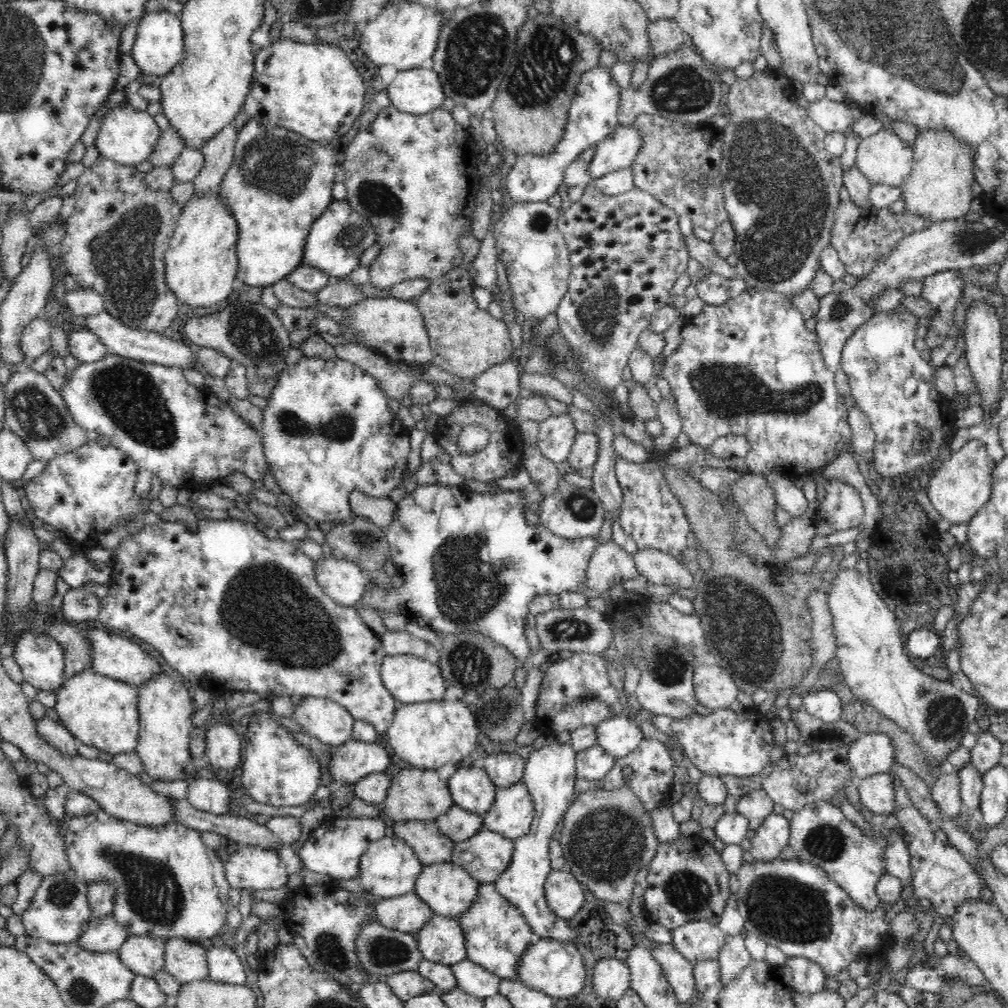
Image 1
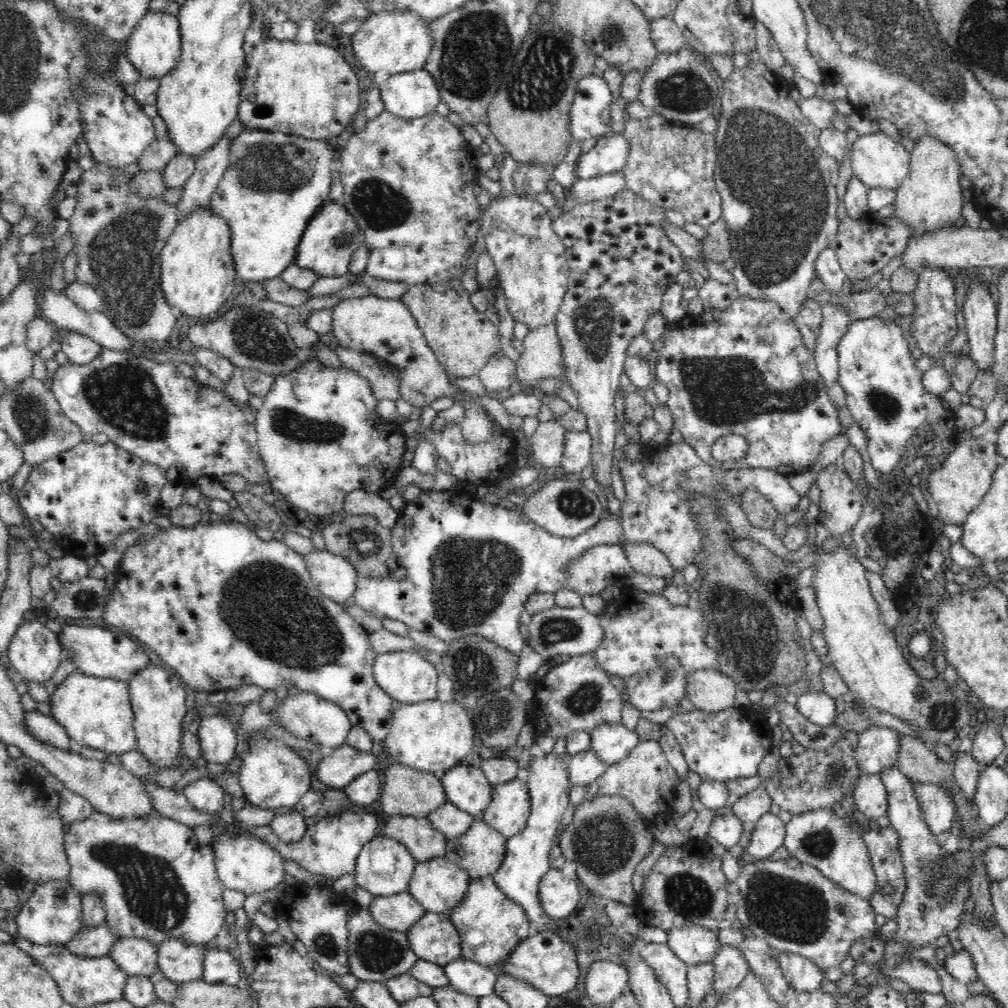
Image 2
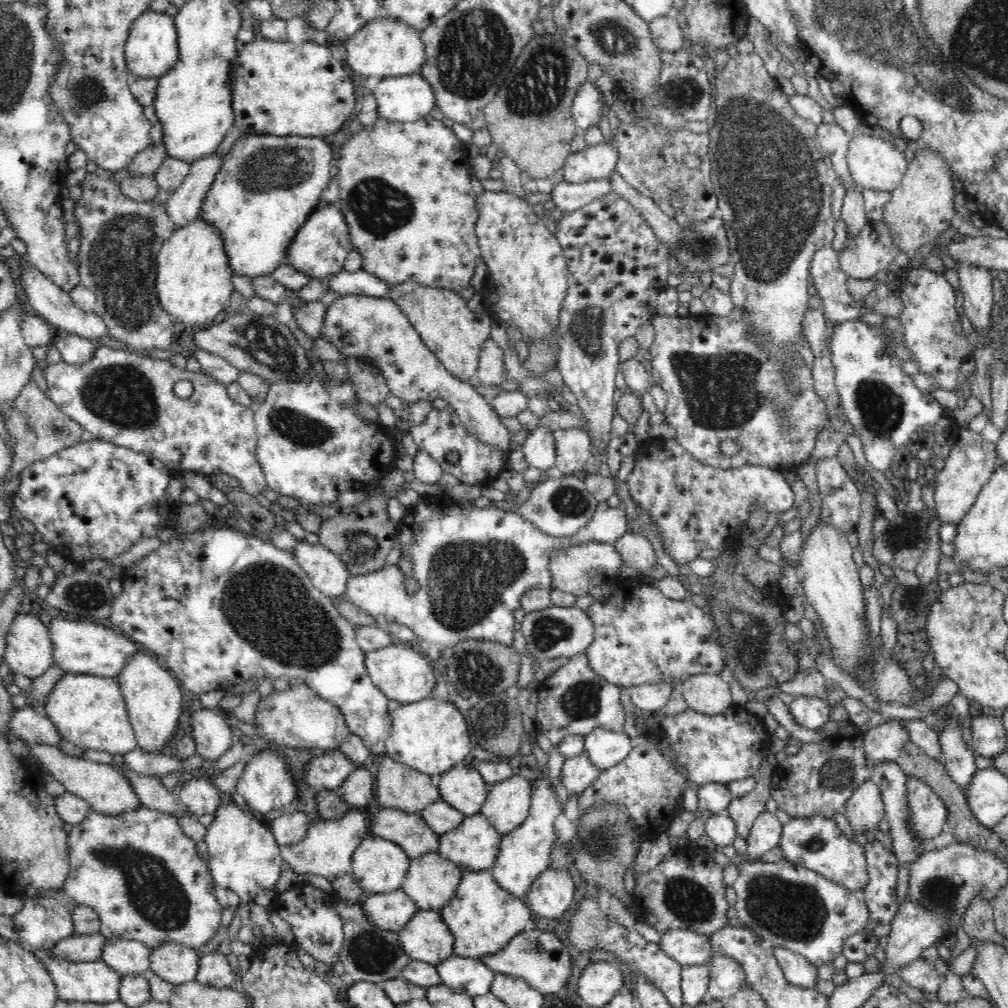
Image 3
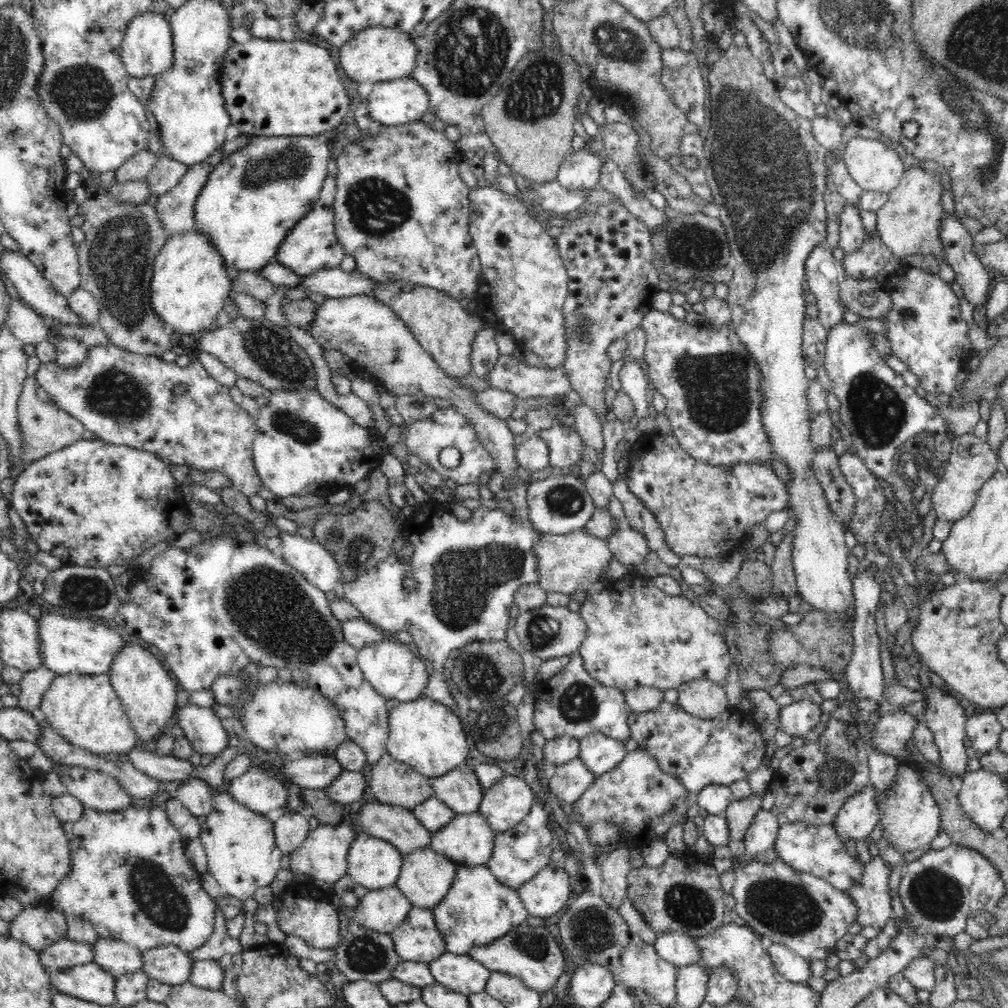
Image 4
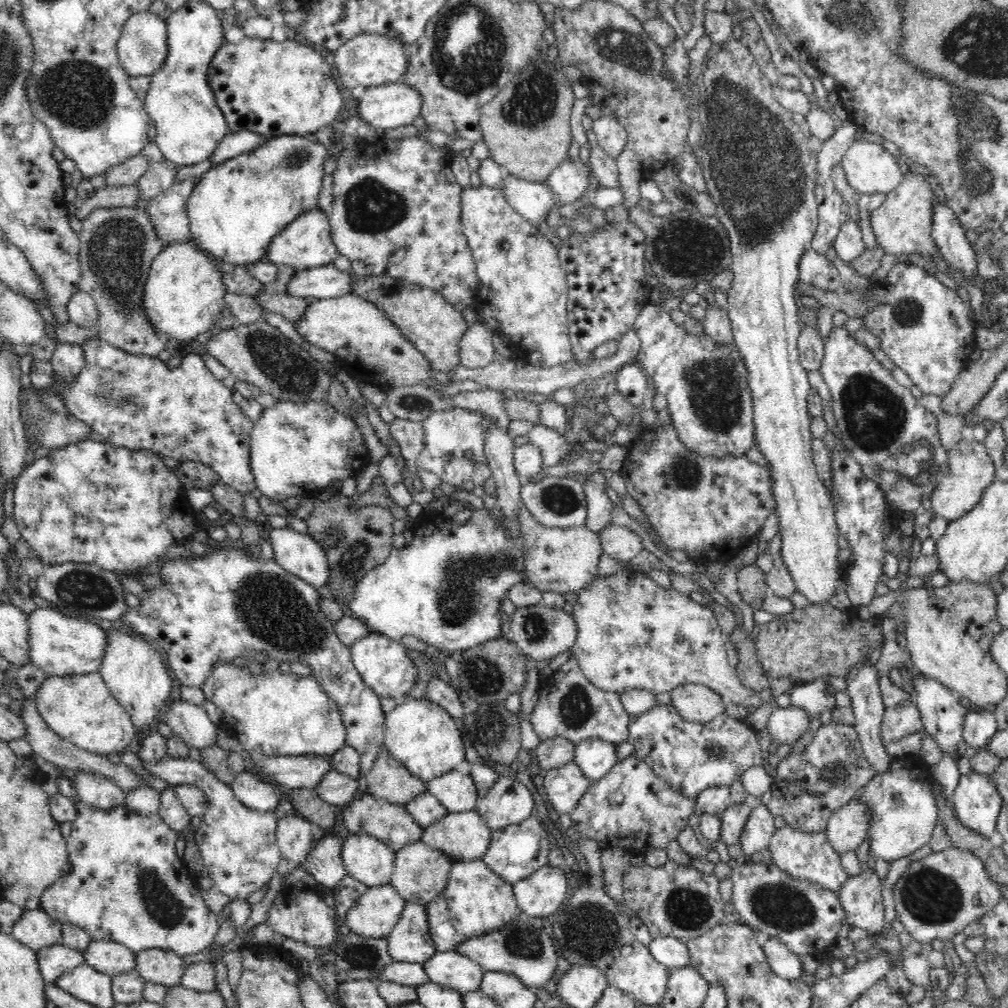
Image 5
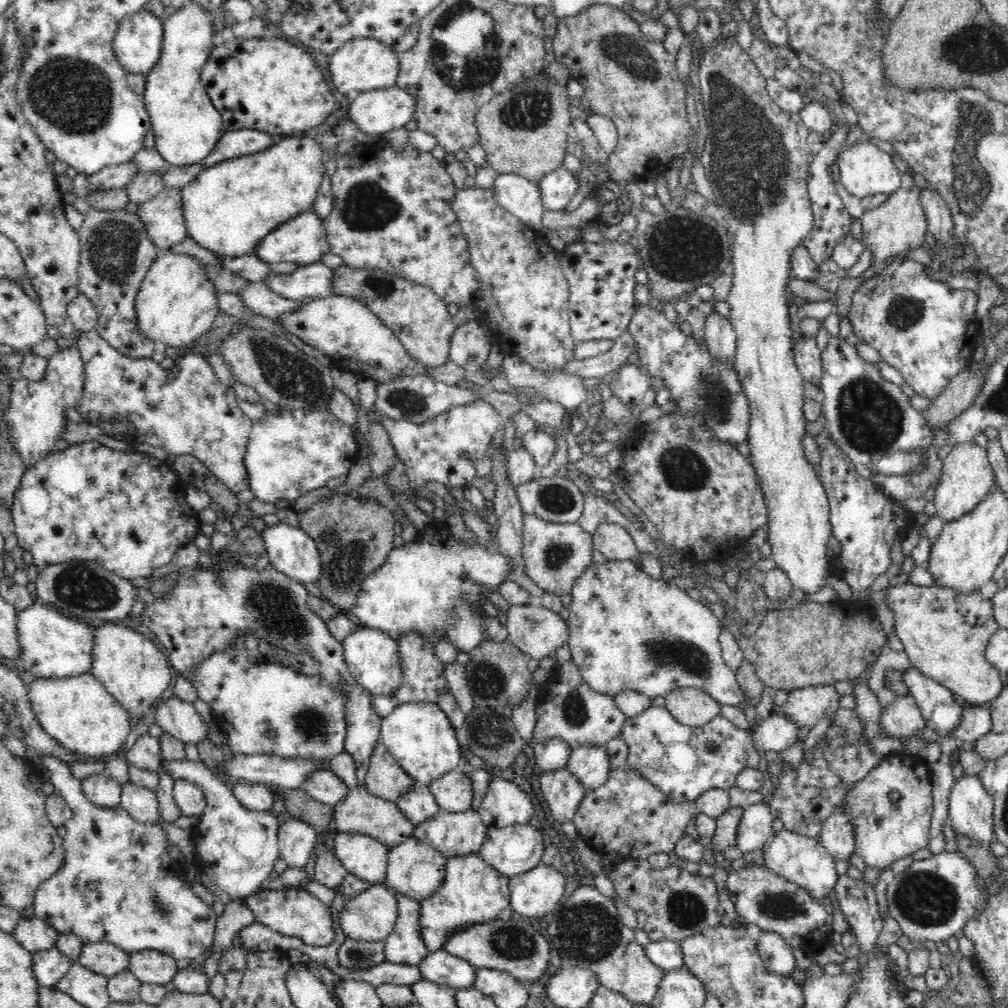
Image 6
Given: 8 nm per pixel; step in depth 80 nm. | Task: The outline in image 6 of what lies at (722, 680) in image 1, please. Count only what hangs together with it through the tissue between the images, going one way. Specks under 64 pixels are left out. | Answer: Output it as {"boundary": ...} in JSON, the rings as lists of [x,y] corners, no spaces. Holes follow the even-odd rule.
{"boundary":[[[676,688],[665,696],[665,700],[670,714],[686,726],[702,726],[721,714],[721,704],[697,688]]]}

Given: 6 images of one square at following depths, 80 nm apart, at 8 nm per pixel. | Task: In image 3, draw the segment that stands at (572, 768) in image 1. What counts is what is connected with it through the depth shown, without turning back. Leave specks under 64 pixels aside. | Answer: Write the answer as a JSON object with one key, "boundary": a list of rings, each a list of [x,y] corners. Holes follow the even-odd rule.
{"boundary":[[[549,772],[547,776],[538,774],[538,779],[533,784],[533,792],[531,799],[531,806],[529,808],[529,816],[522,822],[522,826],[509,835],[502,835],[499,844],[498,856],[496,857],[495,865],[491,868],[492,874],[496,879],[496,882],[500,884],[500,887],[507,892],[510,892],[513,896],[526,902],[526,896],[528,896],[528,890],[532,886],[532,881],[536,880],[542,872],[549,869],[550,866],[550,854],[552,854],[552,846],[554,846],[554,840],[556,840],[556,831],[554,829],[554,822],[558,815],[564,812],[552,784],[549,781]]]}

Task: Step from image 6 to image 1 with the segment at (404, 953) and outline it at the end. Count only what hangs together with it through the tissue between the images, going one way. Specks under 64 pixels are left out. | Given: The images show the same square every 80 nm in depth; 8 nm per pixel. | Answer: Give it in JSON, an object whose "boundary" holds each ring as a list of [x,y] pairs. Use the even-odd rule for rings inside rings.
{"boundary":[[[434,914],[414,937],[426,960],[453,965],[467,958],[464,931],[452,917]]]}

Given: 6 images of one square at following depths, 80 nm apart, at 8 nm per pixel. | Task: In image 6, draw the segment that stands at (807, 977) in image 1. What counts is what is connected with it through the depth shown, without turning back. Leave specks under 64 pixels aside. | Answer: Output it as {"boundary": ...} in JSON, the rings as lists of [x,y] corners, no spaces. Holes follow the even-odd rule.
{"boundary":[[[762,931],[756,950],[770,972],[790,977],[796,968],[792,948],[778,932]]]}

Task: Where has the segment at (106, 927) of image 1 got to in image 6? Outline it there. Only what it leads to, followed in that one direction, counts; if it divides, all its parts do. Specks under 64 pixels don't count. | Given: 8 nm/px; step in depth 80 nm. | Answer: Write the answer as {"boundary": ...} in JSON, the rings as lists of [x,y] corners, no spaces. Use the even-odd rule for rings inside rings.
{"boundary":[[[56,947],[33,953],[32,960],[32,972],[39,986],[56,986],[74,965]]]}

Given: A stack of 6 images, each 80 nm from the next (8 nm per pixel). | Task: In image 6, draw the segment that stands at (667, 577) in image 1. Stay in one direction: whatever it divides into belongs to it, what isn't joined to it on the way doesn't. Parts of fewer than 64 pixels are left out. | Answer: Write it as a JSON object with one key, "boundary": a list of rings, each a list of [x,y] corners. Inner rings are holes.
{"boundary":[[[601,522],[591,533],[593,548],[607,560],[629,560],[639,555],[639,549],[630,533],[619,524]]]}

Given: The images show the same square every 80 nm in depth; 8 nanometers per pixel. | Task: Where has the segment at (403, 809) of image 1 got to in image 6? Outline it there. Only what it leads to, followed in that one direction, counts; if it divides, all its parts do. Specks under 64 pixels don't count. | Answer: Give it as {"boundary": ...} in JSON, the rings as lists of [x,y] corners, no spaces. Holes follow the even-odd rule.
{"boundary":[[[378,741],[374,745],[370,768],[365,779],[367,792],[383,800],[396,802],[414,784],[416,781],[406,775],[394,756],[388,752],[386,745]]]}

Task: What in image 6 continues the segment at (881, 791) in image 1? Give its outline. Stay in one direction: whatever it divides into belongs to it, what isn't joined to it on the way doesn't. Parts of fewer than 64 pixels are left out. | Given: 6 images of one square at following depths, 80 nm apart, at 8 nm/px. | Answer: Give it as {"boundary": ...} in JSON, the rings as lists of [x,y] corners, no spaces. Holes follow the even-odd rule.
{"boundary":[[[840,811],[832,814],[824,822],[817,839],[835,862],[848,859],[855,847],[854,825],[850,817]]]}

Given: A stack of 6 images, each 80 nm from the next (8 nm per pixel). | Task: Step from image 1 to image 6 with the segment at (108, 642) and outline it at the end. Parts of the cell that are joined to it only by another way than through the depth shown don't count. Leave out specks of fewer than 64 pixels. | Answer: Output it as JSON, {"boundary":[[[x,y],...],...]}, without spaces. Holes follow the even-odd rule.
{"boundary":[[[39,600],[17,612],[19,668],[40,678],[64,678],[88,673],[91,667],[94,625],[74,620],[46,607]]]}

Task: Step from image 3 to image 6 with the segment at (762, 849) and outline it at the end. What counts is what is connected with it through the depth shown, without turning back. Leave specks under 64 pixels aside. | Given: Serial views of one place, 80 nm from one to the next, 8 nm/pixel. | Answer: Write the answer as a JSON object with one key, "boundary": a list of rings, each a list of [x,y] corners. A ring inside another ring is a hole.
{"boundary":[[[754,803],[746,808],[742,812],[742,820],[738,826],[738,848],[743,853],[762,849],[764,843],[774,834],[772,829],[774,820],[766,803]]]}

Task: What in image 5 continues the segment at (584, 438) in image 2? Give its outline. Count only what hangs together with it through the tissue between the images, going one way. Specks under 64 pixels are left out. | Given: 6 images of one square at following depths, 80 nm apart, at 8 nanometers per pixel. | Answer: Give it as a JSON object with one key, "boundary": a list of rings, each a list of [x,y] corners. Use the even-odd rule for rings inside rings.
{"boundary":[[[541,425],[535,426],[527,434],[529,443],[540,449],[543,466],[546,467],[568,461],[568,456],[576,449],[574,444],[566,441],[566,437]]]}

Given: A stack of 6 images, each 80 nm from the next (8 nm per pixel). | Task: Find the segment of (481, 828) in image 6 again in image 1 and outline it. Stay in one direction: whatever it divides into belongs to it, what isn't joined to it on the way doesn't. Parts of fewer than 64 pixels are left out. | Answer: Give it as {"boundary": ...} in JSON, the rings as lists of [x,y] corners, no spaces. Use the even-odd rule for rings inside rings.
{"boundary":[[[482,828],[474,836],[454,843],[452,863],[461,866],[479,883],[495,882],[512,858],[512,839]]]}

